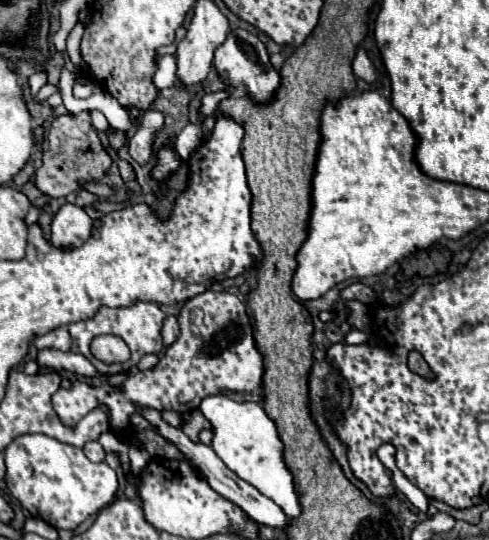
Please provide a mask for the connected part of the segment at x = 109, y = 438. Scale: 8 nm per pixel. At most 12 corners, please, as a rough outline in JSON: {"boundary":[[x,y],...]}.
{"boundary":[[113,432],[101,434],[107,452],[119,452],[125,474],[129,472],[127,446]]}

